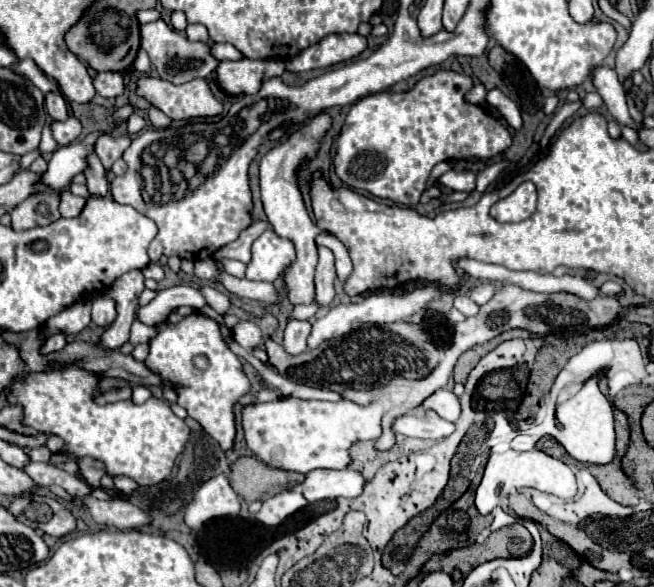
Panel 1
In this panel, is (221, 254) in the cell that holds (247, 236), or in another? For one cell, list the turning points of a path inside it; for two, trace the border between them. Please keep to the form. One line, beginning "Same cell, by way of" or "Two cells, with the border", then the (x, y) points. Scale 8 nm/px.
Same cell, by way of (238, 251)

